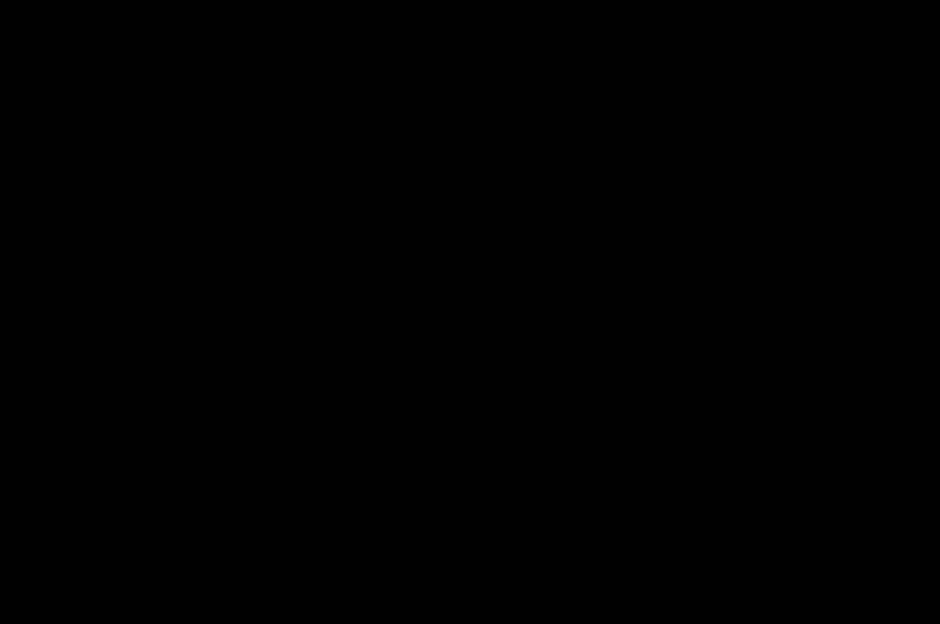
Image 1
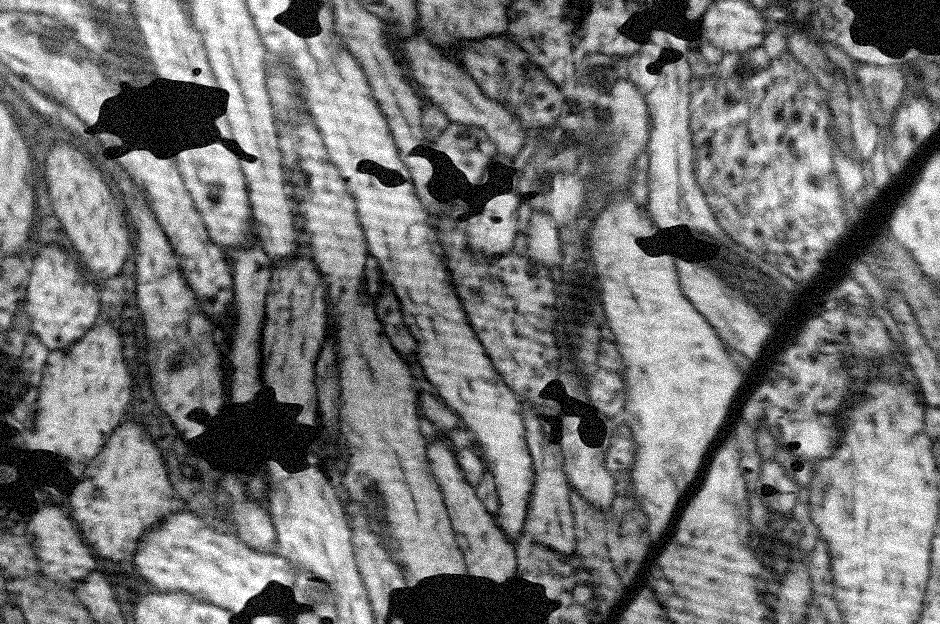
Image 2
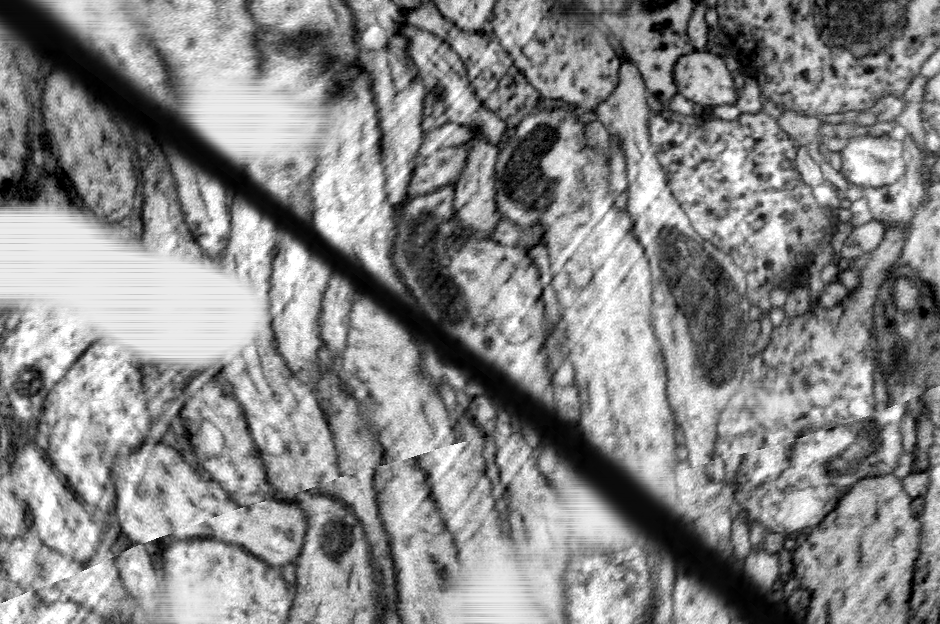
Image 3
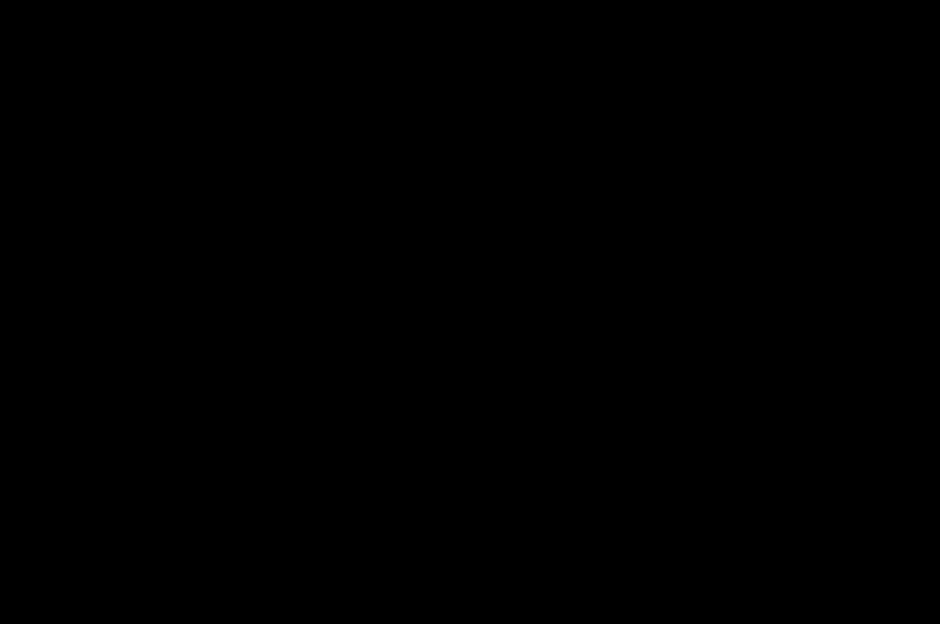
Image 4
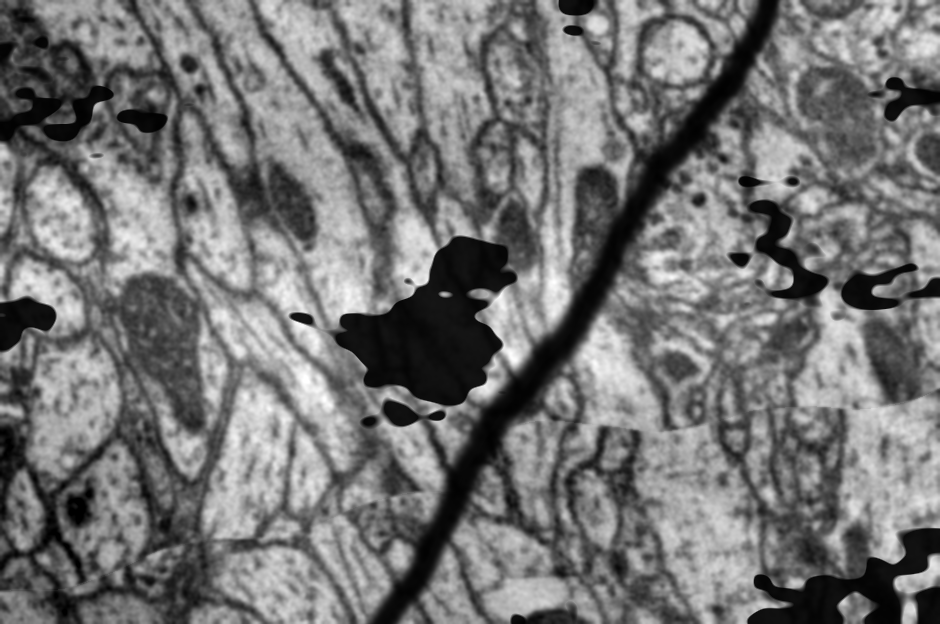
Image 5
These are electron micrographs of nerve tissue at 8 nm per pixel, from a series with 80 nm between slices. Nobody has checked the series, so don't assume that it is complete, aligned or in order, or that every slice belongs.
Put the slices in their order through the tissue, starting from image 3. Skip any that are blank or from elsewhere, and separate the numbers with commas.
3, 2, 5

